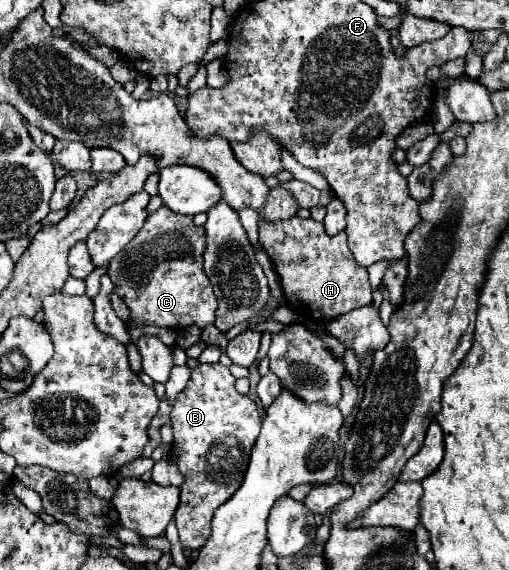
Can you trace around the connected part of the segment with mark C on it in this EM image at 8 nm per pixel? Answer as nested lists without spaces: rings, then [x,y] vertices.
[[[161,206],[157,212],[153,212],[135,240],[115,256],[109,264],[109,278],[115,284],[115,294],[127,304],[131,310],[131,328],[137,326],[163,326],[163,328],[189,328],[199,326],[201,330],[215,322],[215,310],[217,310],[217,298],[213,294],[213,288],[209,284],[207,274],[203,272],[203,252],[205,252],[205,228],[195,226],[191,216],[181,216],[171,212],[167,206]]]

